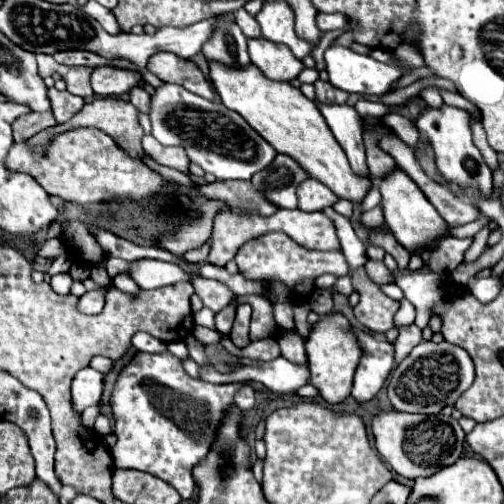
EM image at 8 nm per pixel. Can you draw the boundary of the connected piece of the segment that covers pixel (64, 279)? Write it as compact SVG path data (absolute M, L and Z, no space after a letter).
M69 272L54 275L51 277L50 280L50 285L52 289L60 295L69 294L72 284L73 279L69 275Z

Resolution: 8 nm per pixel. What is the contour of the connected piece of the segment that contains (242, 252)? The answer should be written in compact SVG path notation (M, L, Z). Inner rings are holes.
M280 231L278 233L264 233L256 239L250 239L248 243L244 243L240 247L234 259L244 279L262 281L268 287L272 283L286 285L290 289L290 301L298 301L296 285L304 279L316 279L324 273L332 273L336 277L344 277L350 273L346 257L340 249L336 249L336 251L310 251Z

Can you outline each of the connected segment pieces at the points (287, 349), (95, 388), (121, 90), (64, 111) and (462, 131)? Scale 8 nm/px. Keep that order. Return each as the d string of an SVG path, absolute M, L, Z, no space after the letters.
M288 331L286 335L282 335L278 339L280 345L280 353L284 359L304 365L306 363L306 349L304 349L304 341L296 335L296 331Z
M86 367L76 373L72 381L72 401L78 411L84 411L90 405L96 405L104 393L104 375L92 367Z
M96 67L92 71L92 89L98 97L120 97L138 87L142 75L138 71L126 71L116 67Z
M56 87L48 89L48 99L50 99L52 113L56 115L58 123L64 123L70 117L74 117L74 113L78 113L82 109L82 105L84 105L82 97L76 97L76 95L68 93L68 91L58 91Z
M442 105L440 109L428 109L422 113L416 121L418 129L428 135L434 153L436 153L436 165L438 171L444 175L444 179L464 187L476 187L484 197L490 197L492 193L492 173L486 169L486 163L482 161L482 155L478 153L476 145L472 143L472 129L470 129L470 113L458 107Z

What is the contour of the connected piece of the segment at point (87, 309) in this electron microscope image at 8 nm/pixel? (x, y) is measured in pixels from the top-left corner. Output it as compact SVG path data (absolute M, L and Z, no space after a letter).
M104 289L102 291L88 291L78 299L78 311L86 315L98 315L104 307Z

